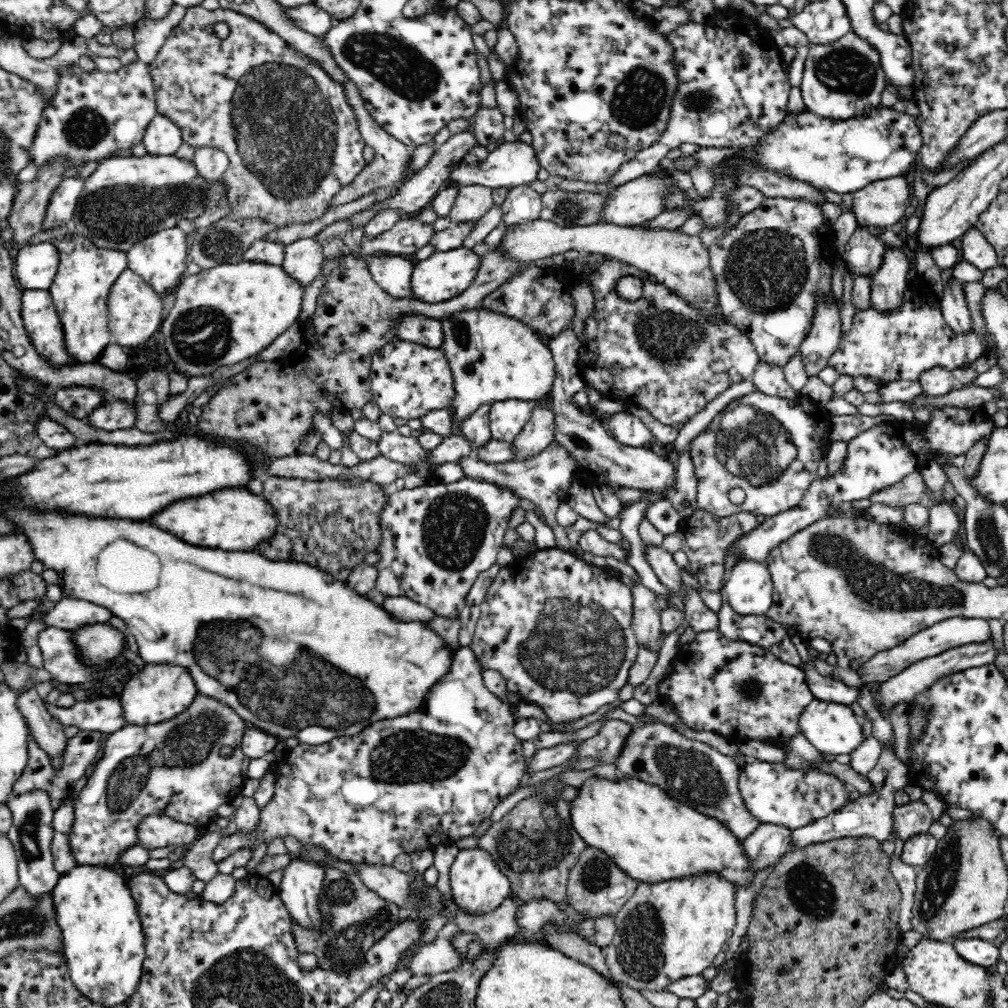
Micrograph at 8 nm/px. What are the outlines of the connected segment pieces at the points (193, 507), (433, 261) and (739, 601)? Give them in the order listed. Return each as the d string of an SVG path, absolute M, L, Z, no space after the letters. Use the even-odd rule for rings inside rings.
M218 490L204 498L174 502L168 506L168 510L160 512L150 522L188 544L230 551L254 551L262 542L274 538L278 515L270 504L266 504L264 498L258 498L254 493L246 490Z
M460 247L454 250L436 251L428 258L414 263L414 270L410 276L412 293L416 295L416 300L428 303L450 300L466 290L468 284L478 274L480 264L480 255L477 255L473 248Z
M738 561L730 570L722 593L737 614L766 615L774 596L774 581L766 562Z

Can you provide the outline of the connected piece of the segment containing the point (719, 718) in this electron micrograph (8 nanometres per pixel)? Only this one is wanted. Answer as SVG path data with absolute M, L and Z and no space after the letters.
M718 628L696 633L694 641L690 643L690 654L686 658L677 658L673 670L658 683L657 689L658 698L671 704L683 724L693 730L715 732L737 745L757 740L788 747L791 738L801 733L798 717L814 700L801 667L782 662L757 644L730 640Z

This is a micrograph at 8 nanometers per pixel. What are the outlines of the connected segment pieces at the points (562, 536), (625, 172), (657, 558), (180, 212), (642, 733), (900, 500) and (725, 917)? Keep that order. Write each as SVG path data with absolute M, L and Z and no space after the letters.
M552 441L538 456L526 460L526 462L506 462L487 464L479 460L473 454L459 460L460 467L466 478L478 479L501 487L512 489L520 498L531 500L541 509L545 516L545 524L550 526L555 536L555 545L559 549L571 551L571 545L564 526L560 526L556 520L556 510L562 503L566 503L568 490L572 482L582 481L588 475L586 469L577 464L577 461L568 453L566 447L560 446L558 441Z
M729 6L722 8L722 10L715 10L708 16L705 22L694 22L688 21L680 24L676 30L671 31L667 37L668 41L672 43L672 49L674 49L674 65L676 65L676 75L678 75L678 90L672 98L670 104L670 119L667 127L665 128L664 134L662 134L660 140L656 144L645 148L640 151L634 158L631 158L628 162L621 164L615 173L609 178L607 185L610 186L622 186L627 182L632 182L644 174L652 174L659 162L666 157L667 152L670 149L676 148L682 143L698 144L700 146L715 146L716 148L733 147L742 148L754 146L758 144L760 138L764 138L770 130L778 128L778 126L785 120L787 116L788 106L788 94L790 89L793 87L788 81L788 65L782 61L782 54L778 51L778 47L774 43L774 38L770 35L771 30L767 29L766 26L762 26L756 21L756 19L750 19L747 16L740 15L736 11L732 10Z
M647 544L645 545L645 560L652 567L660 582L675 591L683 600L684 582L672 553L664 549L662 545Z
M174 155L123 156L106 157L99 161L97 168L84 180L84 190L78 197L74 214L71 216L72 231L94 242L96 246L128 251L142 239L177 226L177 220L187 218L196 220L202 213L215 211L228 205L226 183L223 178L205 182L198 175L196 163Z
M659 722L633 725L628 740L626 740L626 744L624 744L624 748L622 748L615 763L618 773L654 784L666 791L666 794L674 800L692 807L700 814L718 819L722 825L726 826L727 830L734 833L740 842L749 838L761 825L747 810L744 799L742 799L742 793L738 787L741 768L736 764L736 761L708 744L684 737L675 729L674 725Z
M919 472L906 476L905 480L888 486L880 492L875 492L868 496L872 503L880 502L886 505L898 506L919 503L924 500L924 492L926 492L926 483Z
M716 872L700 874L694 878L668 880L648 884L639 882L632 895L615 916L617 928L614 941L604 949L610 977L636 990L665 990L679 978L701 975L722 951L726 940L732 936L736 924L736 888Z

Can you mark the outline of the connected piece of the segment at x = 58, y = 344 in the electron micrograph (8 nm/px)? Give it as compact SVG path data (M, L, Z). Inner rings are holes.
M48 290L22 292L22 320L36 353L54 367L80 364L67 352L63 325Z

